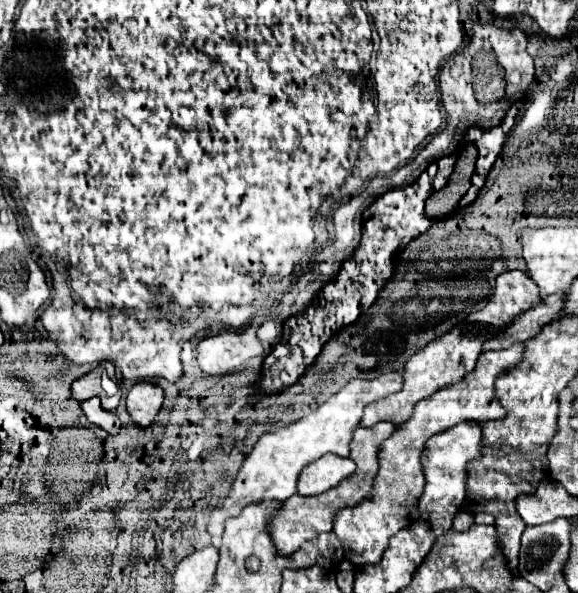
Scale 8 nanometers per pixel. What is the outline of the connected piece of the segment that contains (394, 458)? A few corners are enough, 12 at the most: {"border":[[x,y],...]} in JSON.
{"border":[[523,344],[481,354],[415,406],[379,452],[367,500],[333,518],[345,558],[377,564],[419,518],[425,442],[501,420],[495,380]]}

